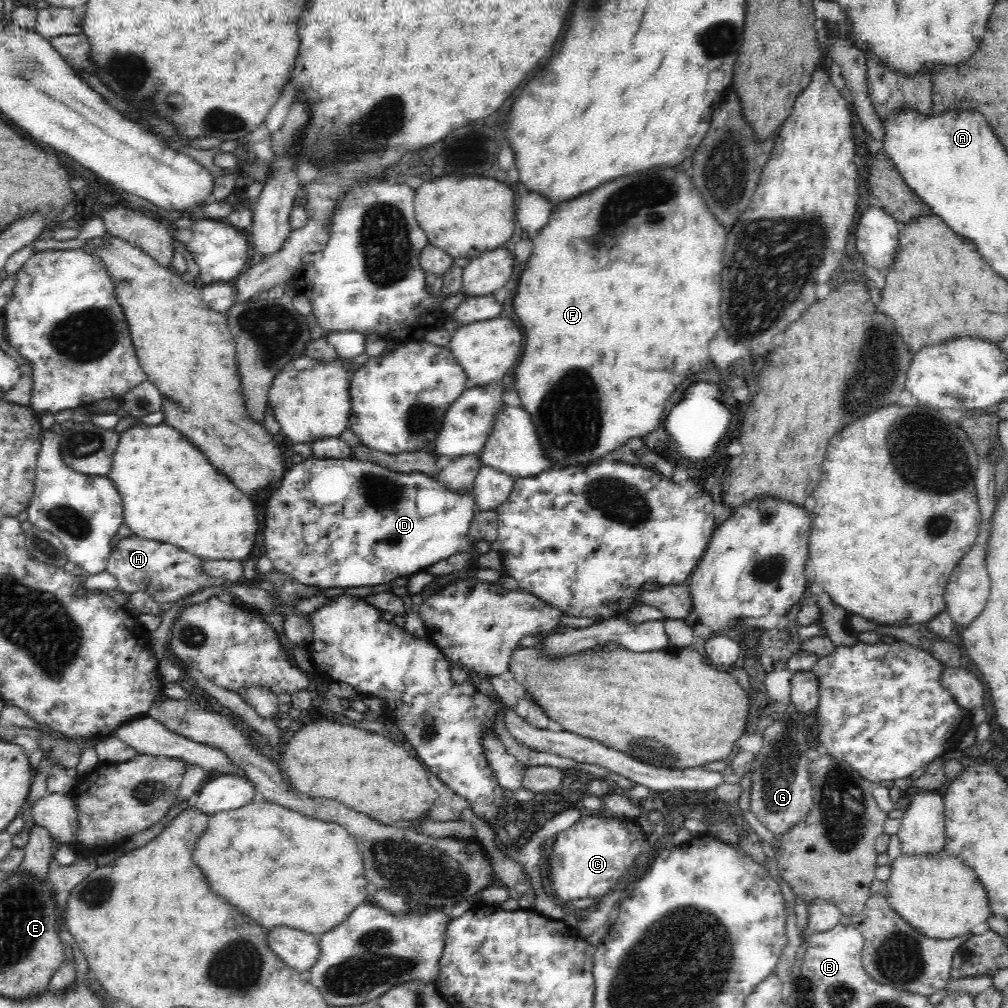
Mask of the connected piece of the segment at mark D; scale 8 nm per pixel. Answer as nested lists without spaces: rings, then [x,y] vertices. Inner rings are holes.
[[[310,456],[302,462],[292,465],[286,470],[280,488],[274,492],[268,504],[268,512],[265,514],[264,546],[268,557],[276,571],[289,574],[294,580],[303,585],[316,586],[318,588],[350,588],[352,586],[376,586],[382,583],[396,582],[405,576],[411,576],[416,572],[424,571],[437,562],[450,558],[455,552],[468,552],[470,550],[469,528],[473,516],[477,511],[473,491],[469,494],[455,493],[448,490],[437,479],[422,474],[421,471],[396,471],[390,467],[380,466],[368,459],[317,459]]]

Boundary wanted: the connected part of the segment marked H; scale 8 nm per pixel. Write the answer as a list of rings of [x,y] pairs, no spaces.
[[[131,533],[128,538],[122,538],[111,551],[107,571],[117,578],[117,590],[122,590],[127,595],[142,590],[153,595],[156,602],[174,603],[180,598],[193,595],[198,590],[226,584],[222,577],[204,574],[203,561],[200,557],[186,553],[176,546],[140,538]]]

